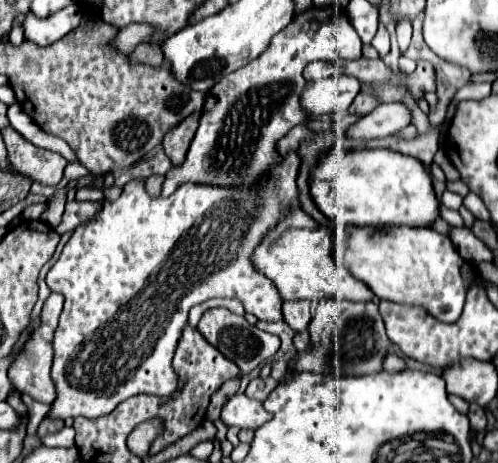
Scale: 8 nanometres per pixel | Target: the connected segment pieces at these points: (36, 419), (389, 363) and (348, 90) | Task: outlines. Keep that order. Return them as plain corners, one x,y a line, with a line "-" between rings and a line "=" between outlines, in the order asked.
22,393
21,399
27,406
29,414
31,414
26,428
27,434
35,435
39,424
49,411
50,405
40,403
24,393
=
388,353
388,357
384,359
384,371
388,373
398,373
400,369
406,369
406,363
402,357
394,355
394,353
=
336,73
322,81
312,81
302,93
302,107
314,117
322,113
348,111
360,91
360,81
344,73

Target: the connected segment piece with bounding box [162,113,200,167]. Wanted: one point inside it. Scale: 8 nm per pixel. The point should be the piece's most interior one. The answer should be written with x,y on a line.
176,143

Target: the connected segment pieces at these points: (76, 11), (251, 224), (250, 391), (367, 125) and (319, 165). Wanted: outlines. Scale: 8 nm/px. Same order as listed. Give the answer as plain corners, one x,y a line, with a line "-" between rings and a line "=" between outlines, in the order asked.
76,3
56,11
48,19
38,19
32,13
28,13
26,21
24,21
24,35
32,43
36,43
40,47
48,47
48,45
56,43
58,39
62,39
64,35
68,35
70,31
74,31
78,27
80,19
82,19
82,13
=
290,153
284,157
284,161
280,163
280,167
276,167
278,171
274,171
270,175
270,179
266,183
262,183
260,187
256,187
254,191
248,189
226,189
226,187
212,187
212,185
180,185
176,189
174,195
170,197
150,197
144,189
144,179
132,179
124,185
122,195
116,201
104,201
100,213
96,213
96,221
88,221
88,225
80,225
80,229
74,229
70,241
66,243
66,247
62,249
60,259
56,261
56,265
50,269
46,283
52,291
62,293
64,295
64,311
60,315
60,323
58,329
54,333
54,365
52,365
52,379
58,391
56,401
52,403
52,409
48,413
48,417
52,419
68,419
68,417
88,417
88,419
96,419
102,415
112,413
112,409
116,409
122,401
134,397
134,395
158,395
158,397
170,397
176,387
178,387
178,377
176,371
172,369
172,355
174,349
178,345
178,339
182,335
182,329
188,321
188,311
198,305
204,303
208,299
214,297
236,297
242,301
246,313
254,313
258,319
264,321
282,321
282,301
278,291
274,289
274,285
270,283
270,279
266,279
264,275
260,275
252,263
250,263
250,255
252,251
260,245
260,241
264,239
264,235
284,217
284,213
288,213
288,209
292,205
298,203
298,193
296,193
296,175
298,175
298,165
300,165
300,157
296,153
=
256,377
256,379
252,379
252,381
248,383
246,395
248,395
250,399
256,399
256,401
266,401
266,397
276,389
276,385
278,385
278,381
274,381
272,377
266,377
266,379
=
384,103
372,113
362,117
354,127
348,129
350,137
376,139
402,131
412,123
412,111
404,103
=
332,147
326,155
322,155
310,171
310,193
316,201
320,213
328,219
340,217
340,221
348,225
408,225
408,227
428,227
434,219
440,217
438,213
438,197
432,189
432,179
426,173
424,165
408,155
390,151
390,149
352,149
340,151
336,159
336,147

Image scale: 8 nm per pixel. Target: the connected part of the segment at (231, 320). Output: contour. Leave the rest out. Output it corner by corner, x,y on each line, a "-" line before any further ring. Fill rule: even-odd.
208,309
208,313
204,313
200,323
198,323
198,331
206,337
206,341
210,345
214,345
224,357
228,357
230,361
234,361
240,367
238,379
242,379
252,369
256,369
266,359
270,359
278,351
278,347
280,347
280,339
276,335
260,331
258,327
250,325
244,317
234,315
228,309

